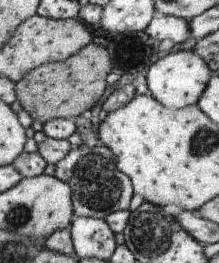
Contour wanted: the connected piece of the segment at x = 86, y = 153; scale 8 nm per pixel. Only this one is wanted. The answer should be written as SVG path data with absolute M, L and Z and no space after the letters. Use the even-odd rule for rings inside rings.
M103 144L70 149L67 156L57 162L54 176L70 185L75 217L105 220L112 212L129 210L134 194L131 178L116 168L115 155Z

